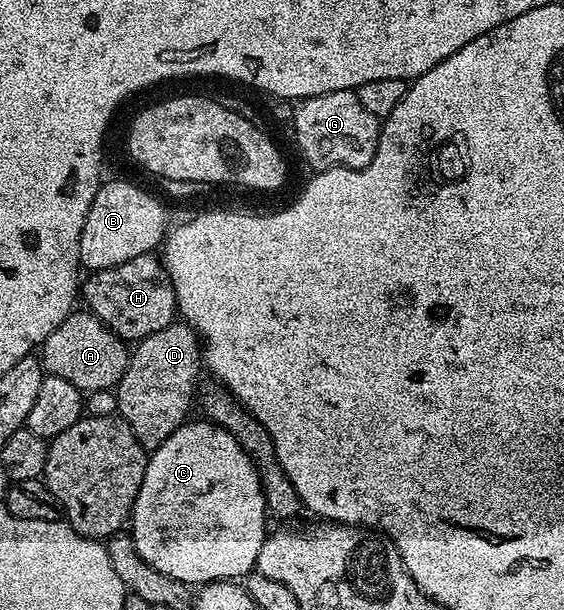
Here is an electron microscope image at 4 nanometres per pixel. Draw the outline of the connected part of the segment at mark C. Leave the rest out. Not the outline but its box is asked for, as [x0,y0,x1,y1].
[129,421,269,585]

